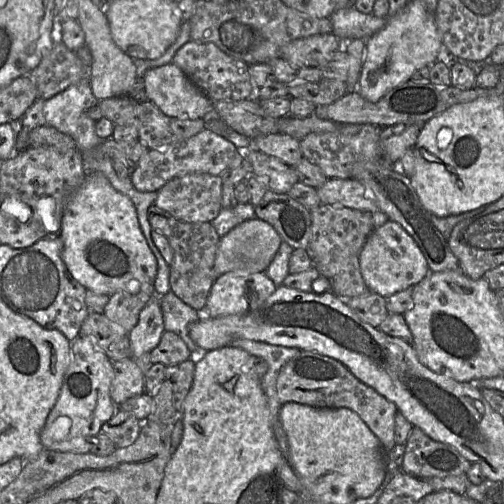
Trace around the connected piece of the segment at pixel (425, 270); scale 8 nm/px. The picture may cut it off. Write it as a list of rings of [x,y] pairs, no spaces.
[[[390,219],[371,232],[359,259],[361,275],[369,291],[383,297],[414,287],[430,272],[427,261],[415,240],[400,224]]]

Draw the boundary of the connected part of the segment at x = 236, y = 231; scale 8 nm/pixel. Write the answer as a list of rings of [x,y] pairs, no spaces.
[[[253,218],[240,223],[219,239],[213,267],[213,282],[221,275],[235,270],[249,273],[265,272],[281,242],[277,231],[261,219]]]

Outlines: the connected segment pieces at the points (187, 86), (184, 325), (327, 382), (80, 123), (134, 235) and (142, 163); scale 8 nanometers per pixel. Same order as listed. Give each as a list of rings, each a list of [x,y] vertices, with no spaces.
[[[173,62],[149,69],[143,78],[148,100],[169,117],[202,119],[213,108],[213,101]]]
[[[170,290],[161,295],[159,301],[164,330],[177,334],[187,345],[190,353],[195,352],[199,346],[189,336],[189,325],[198,320],[197,311],[181,301]]]
[[[300,350],[281,368],[276,391],[279,402],[296,402],[314,407],[349,408],[354,411],[368,428],[379,439],[385,458],[386,476],[384,483],[388,484],[400,467],[393,460],[395,446],[395,415],[396,405],[379,394],[372,387],[357,379],[341,362],[317,352]]]
[[[91,76],[83,78],[45,101],[42,111],[46,125],[73,138],[80,151],[90,150],[103,141],[95,132],[96,121],[87,115],[87,110],[98,102],[92,92]]]
[[[100,172],[87,173],[83,183],[69,198],[61,217],[58,236],[63,242],[61,258],[72,276],[85,289],[95,294],[111,296],[119,290],[127,290],[130,281],[153,284],[157,274],[157,261],[147,245],[140,229],[136,209],[132,201],[116,191]]]
[[[204,128],[196,135],[165,151],[148,149],[131,171],[130,179],[140,192],[157,192],[171,179],[190,173],[221,175],[229,168],[236,168],[244,162],[244,153],[225,137]]]

